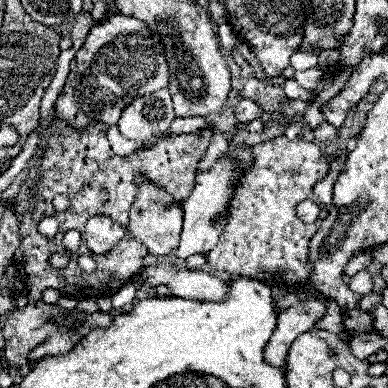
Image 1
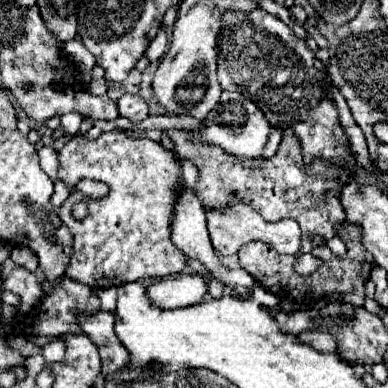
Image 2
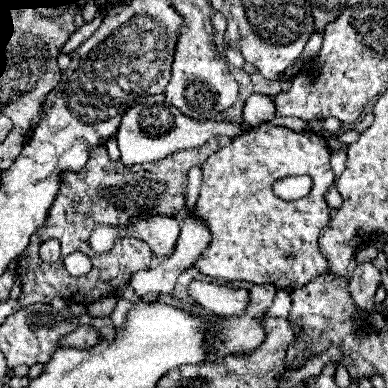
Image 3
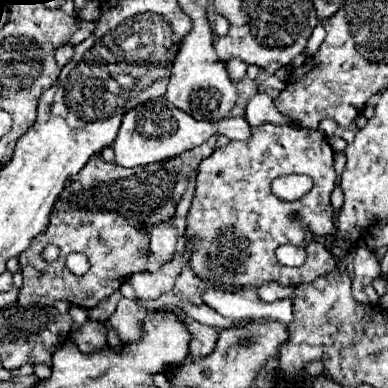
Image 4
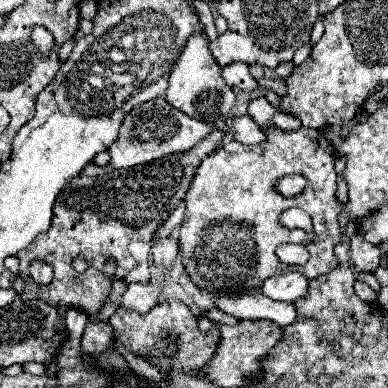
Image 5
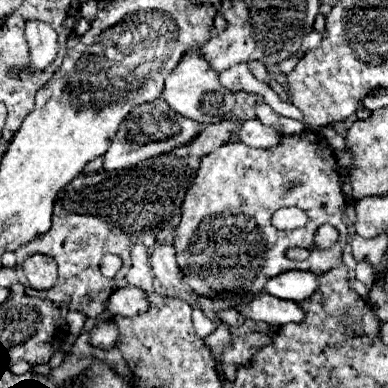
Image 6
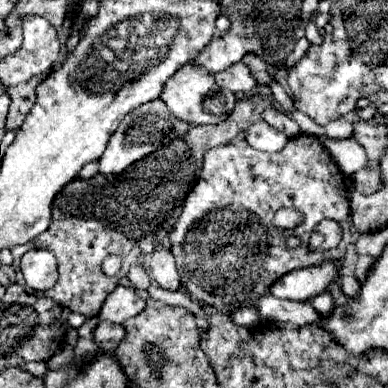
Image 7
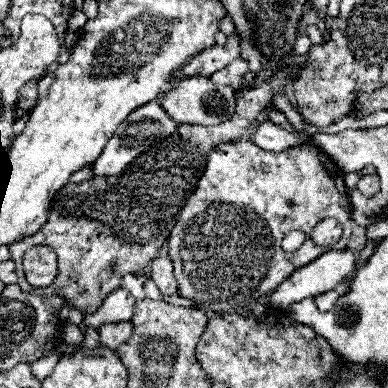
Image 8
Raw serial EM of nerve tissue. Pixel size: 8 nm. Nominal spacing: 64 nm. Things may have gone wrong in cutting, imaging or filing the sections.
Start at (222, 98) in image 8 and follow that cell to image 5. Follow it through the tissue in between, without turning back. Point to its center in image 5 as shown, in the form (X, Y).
(196, 87)

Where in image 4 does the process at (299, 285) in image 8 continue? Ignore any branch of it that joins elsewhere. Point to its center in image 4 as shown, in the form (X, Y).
(270, 293)

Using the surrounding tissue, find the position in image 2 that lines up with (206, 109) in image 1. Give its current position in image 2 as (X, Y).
(181, 109)

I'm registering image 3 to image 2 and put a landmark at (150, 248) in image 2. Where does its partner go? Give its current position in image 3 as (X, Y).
(237, 248)

